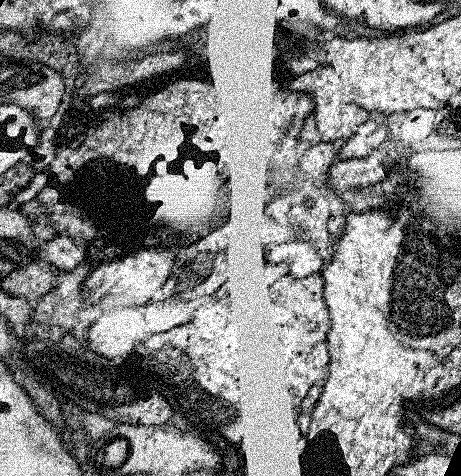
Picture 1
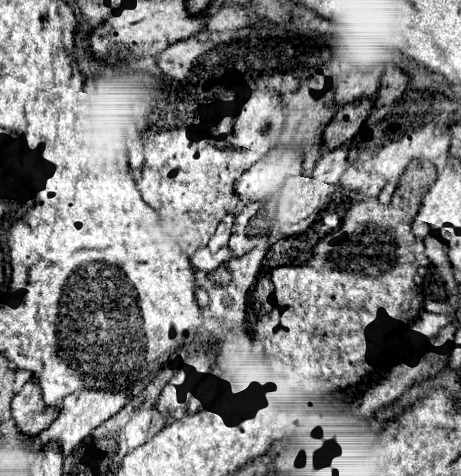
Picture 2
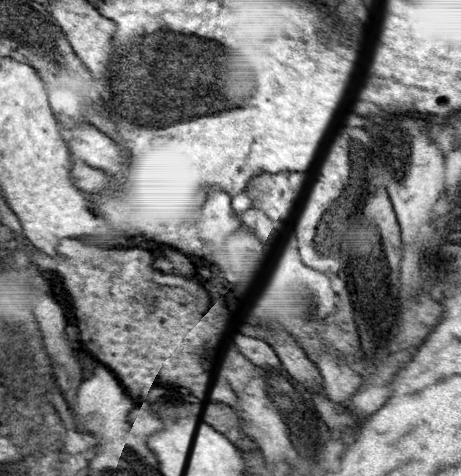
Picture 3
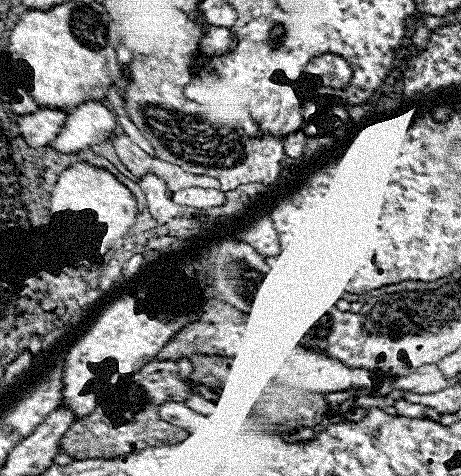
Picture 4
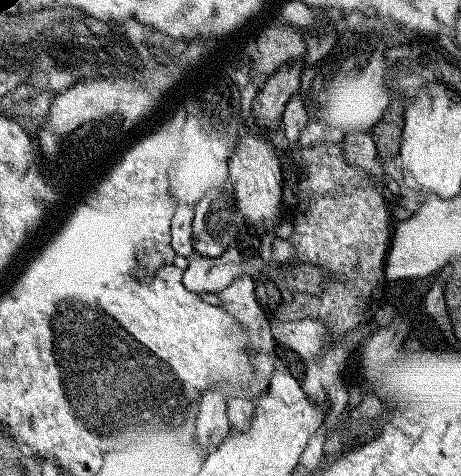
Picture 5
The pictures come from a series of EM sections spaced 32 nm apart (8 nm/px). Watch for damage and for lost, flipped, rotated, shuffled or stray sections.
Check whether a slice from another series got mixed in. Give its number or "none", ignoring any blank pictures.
4

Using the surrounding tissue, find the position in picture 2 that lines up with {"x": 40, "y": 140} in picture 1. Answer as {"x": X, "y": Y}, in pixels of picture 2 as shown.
{"x": 452, "y": 258}

